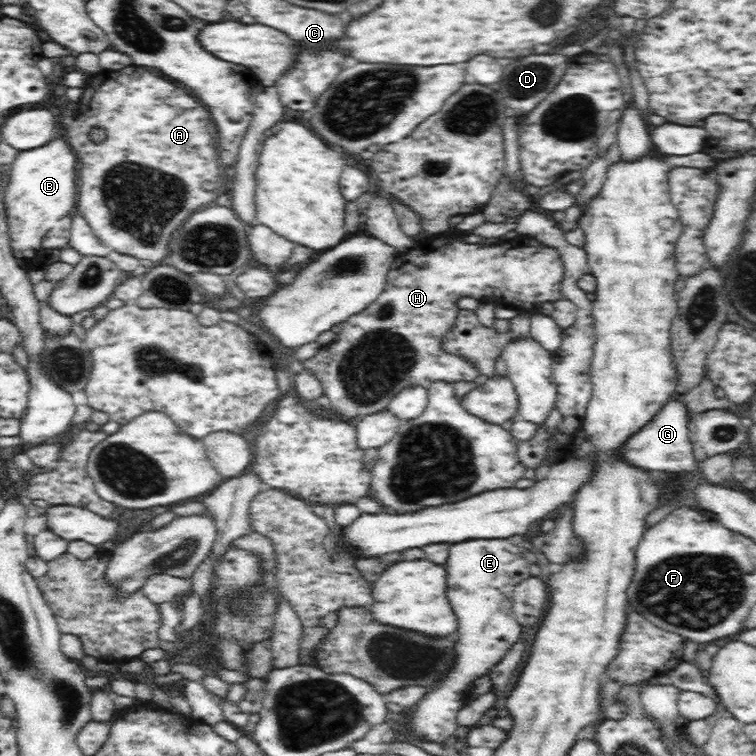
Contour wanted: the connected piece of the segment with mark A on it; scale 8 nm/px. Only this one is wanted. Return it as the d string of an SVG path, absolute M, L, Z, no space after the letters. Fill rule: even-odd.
M128 66L118 72L98 72L88 88L84 88L80 104L80 114L74 119L80 126L70 126L65 139L80 160L78 166L78 190L80 202L78 208L93 234L96 234L106 246L114 248L119 254L132 256L143 262L156 263L168 257L168 242L174 230L184 222L196 208L210 204L218 198L214 190L206 190L204 184L218 185L220 182L220 164L216 154L216 144L212 142L214 124L210 114L196 98L176 84L164 80L142 66ZM92 127L106 130L108 138L102 144L94 144L88 138Z

